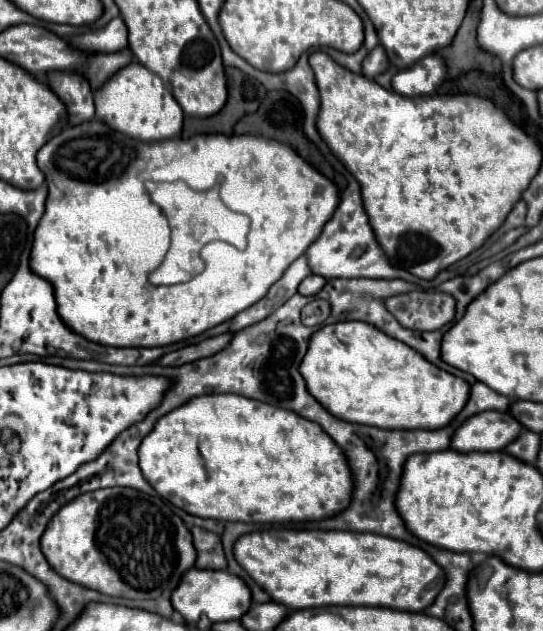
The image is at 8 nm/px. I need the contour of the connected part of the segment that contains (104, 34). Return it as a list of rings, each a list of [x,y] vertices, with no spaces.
[[[116,17],[102,29],[76,35],[70,41],[78,45],[78,49],[102,49],[102,53],[110,53],[110,49],[122,49],[122,45],[128,45],[128,29],[122,17]]]

